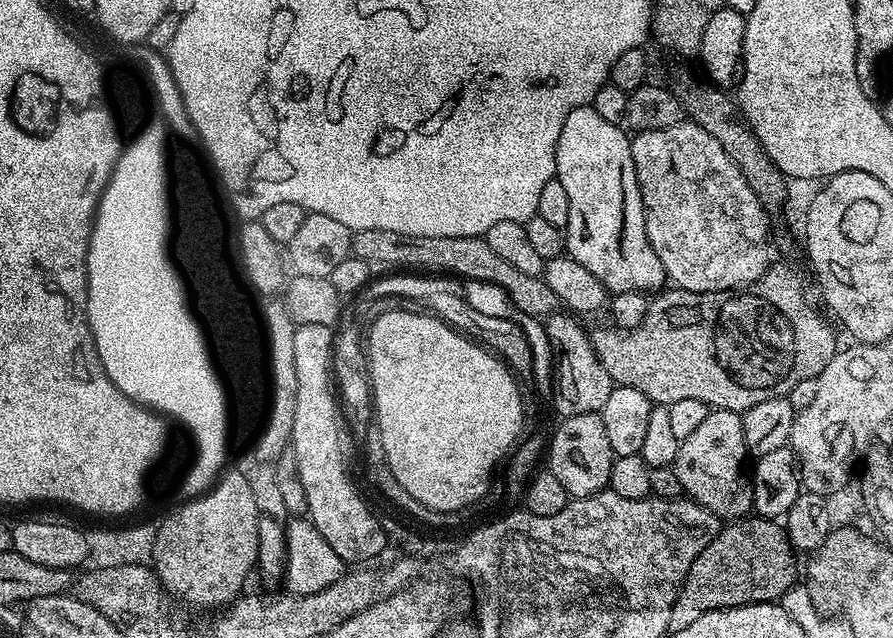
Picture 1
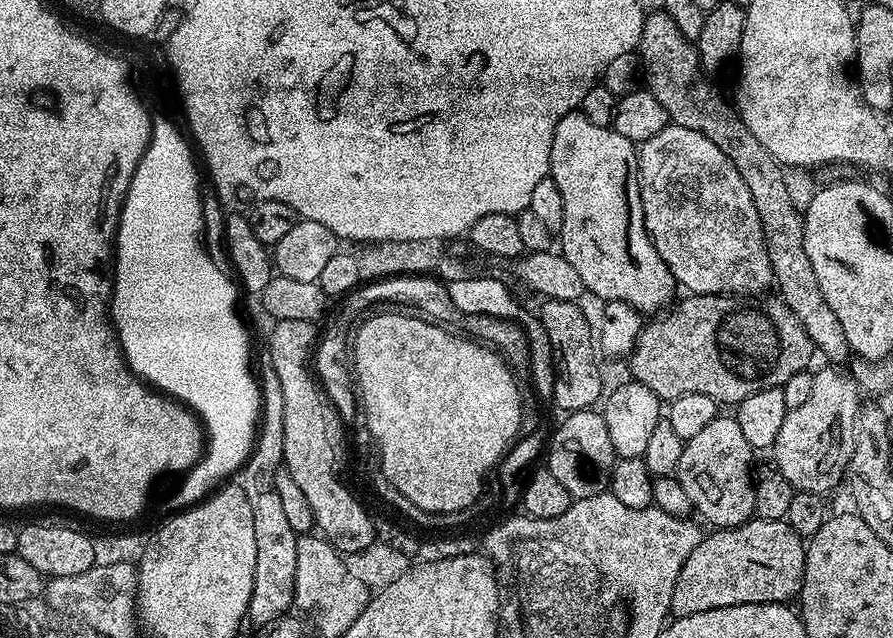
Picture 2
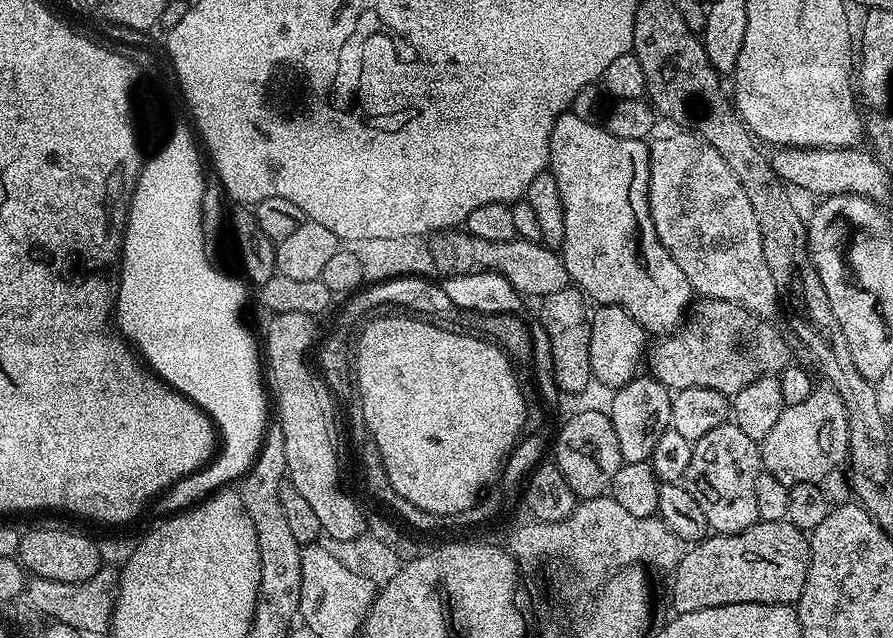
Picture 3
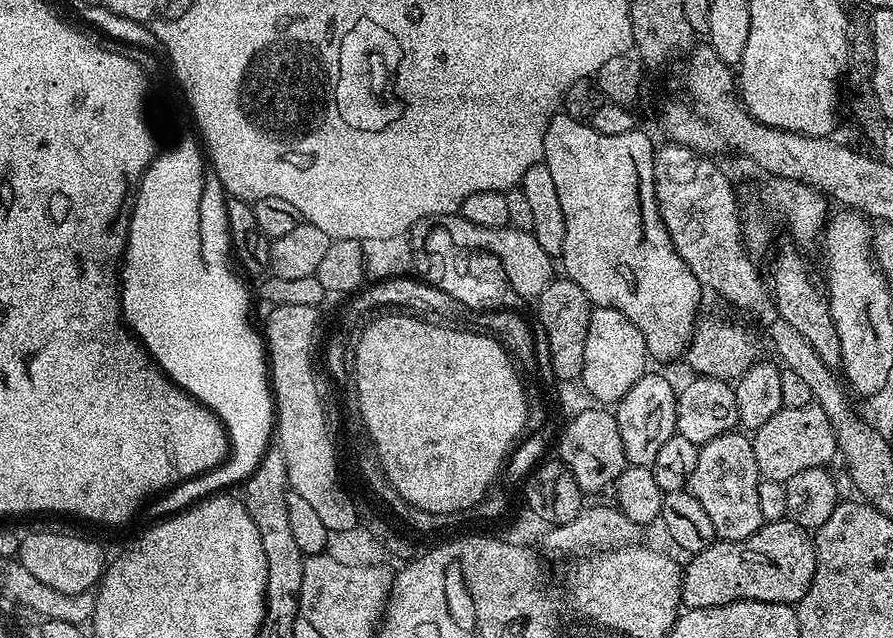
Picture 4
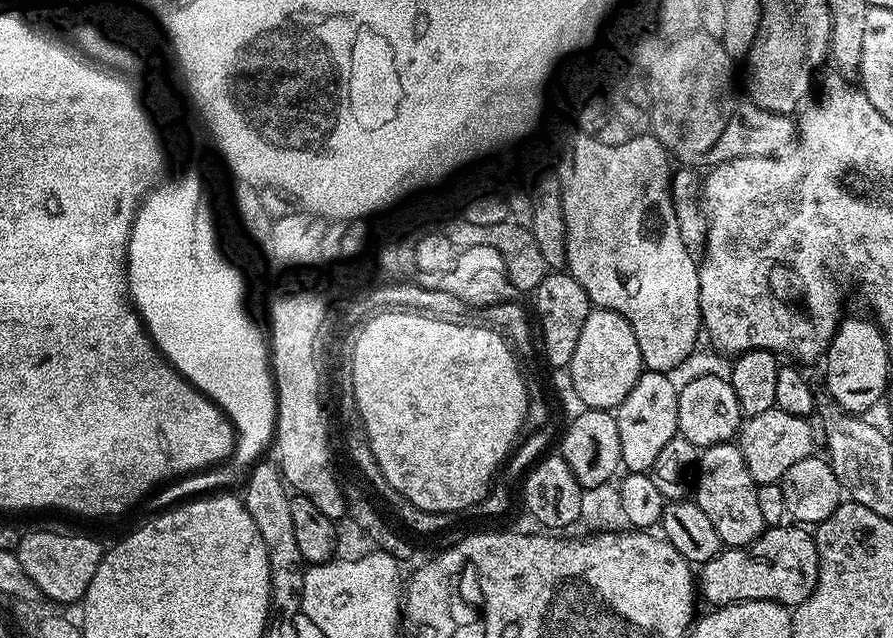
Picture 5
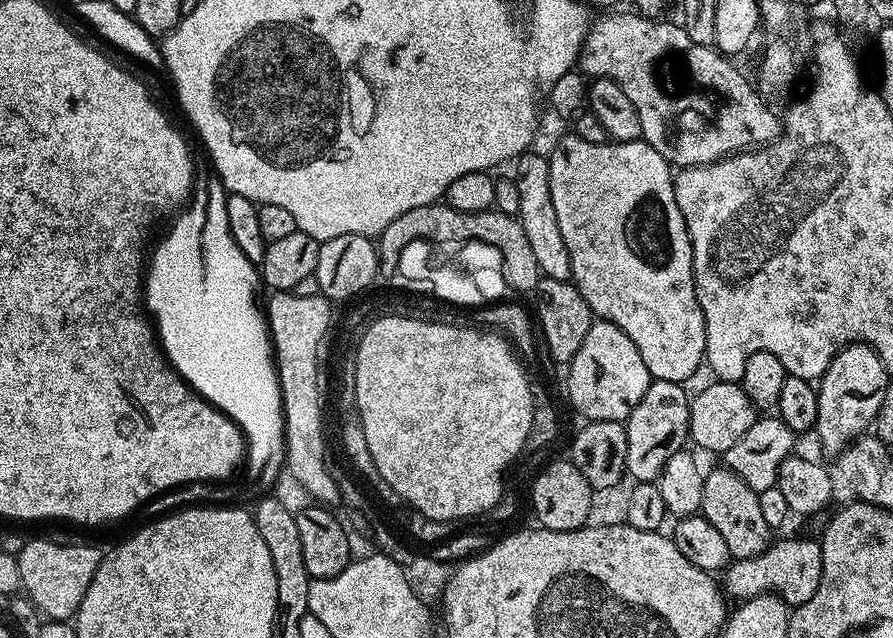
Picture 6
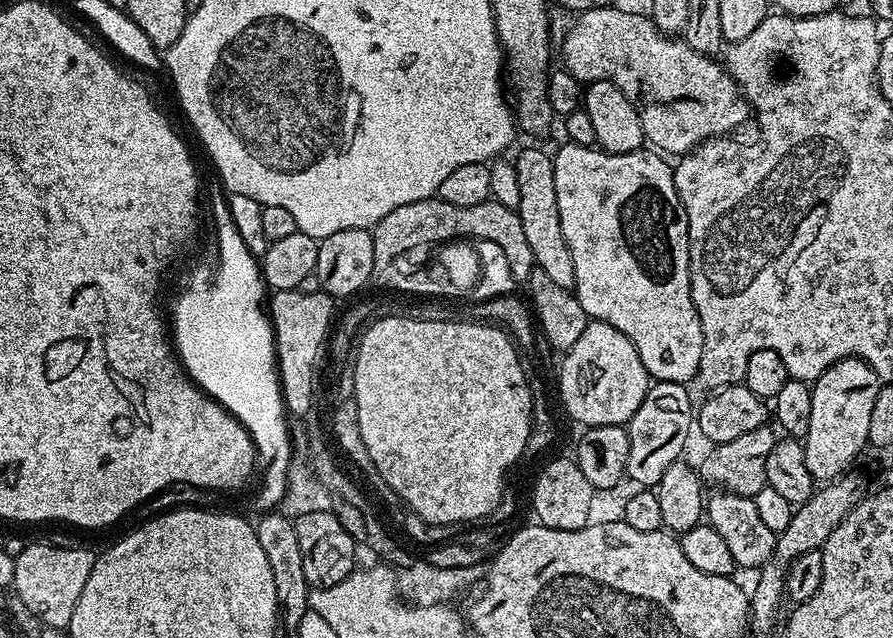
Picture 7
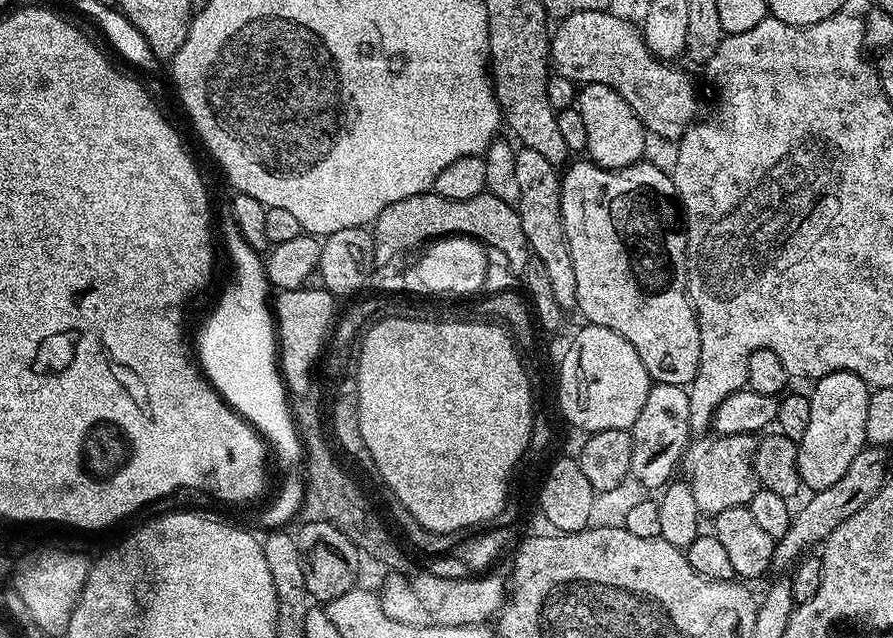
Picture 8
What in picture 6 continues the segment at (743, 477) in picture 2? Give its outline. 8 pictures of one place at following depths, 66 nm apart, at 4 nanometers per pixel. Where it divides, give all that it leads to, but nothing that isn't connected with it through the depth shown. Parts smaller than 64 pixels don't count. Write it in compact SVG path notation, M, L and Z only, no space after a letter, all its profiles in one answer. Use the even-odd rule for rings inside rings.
M727 466L719 467L705 475L700 512L708 519L710 526L715 526L718 534L722 534L733 558L745 560L762 554L773 543L774 529L762 515L760 497L757 492L750 490L750 486L746 486L742 478L738 478L738 474L731 472Z

